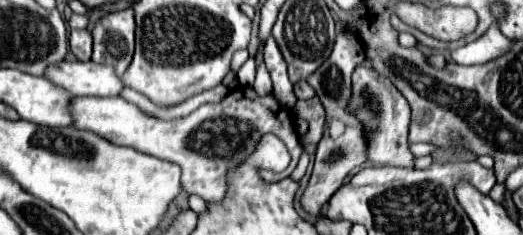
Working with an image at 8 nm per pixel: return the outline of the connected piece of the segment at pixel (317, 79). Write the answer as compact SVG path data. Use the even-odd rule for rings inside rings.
M338 33L330 57L320 65L320 69L316 69L316 73L312 73L312 77L306 79L314 87L318 99L326 109L326 131L316 149L316 161L310 181L300 195L302 209L312 217L322 217L324 201L332 197L332 193L346 181L348 173L354 167L366 163L366 139L364 139L362 125L346 111L346 103L352 93L352 85L350 85L352 65L356 63L358 63L358 45L354 45L354 37L344 37L344 33Z

